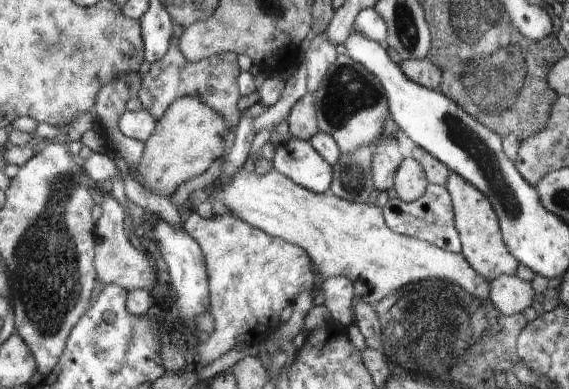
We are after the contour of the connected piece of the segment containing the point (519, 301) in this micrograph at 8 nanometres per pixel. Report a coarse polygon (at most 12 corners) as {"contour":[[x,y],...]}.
{"contour":[[504,274],[491,282],[489,299],[506,316],[524,314],[531,283]]}

